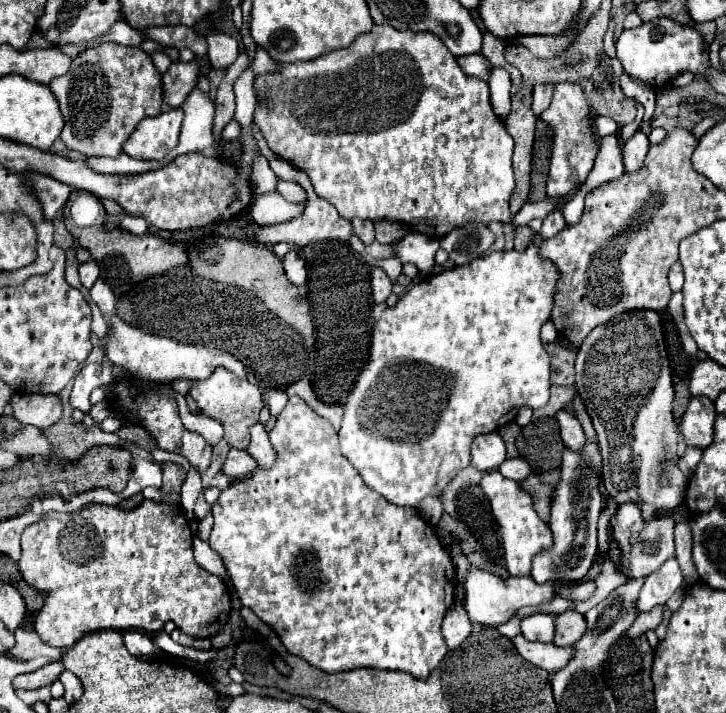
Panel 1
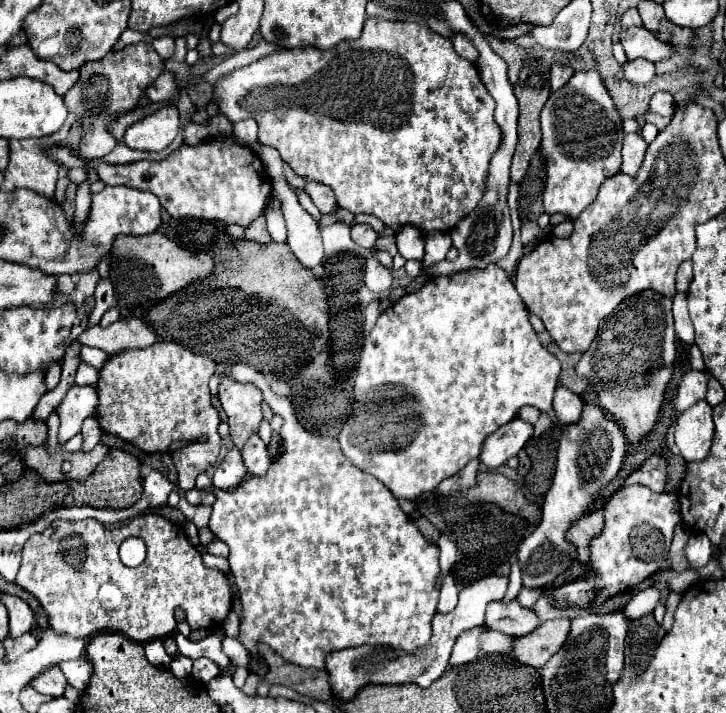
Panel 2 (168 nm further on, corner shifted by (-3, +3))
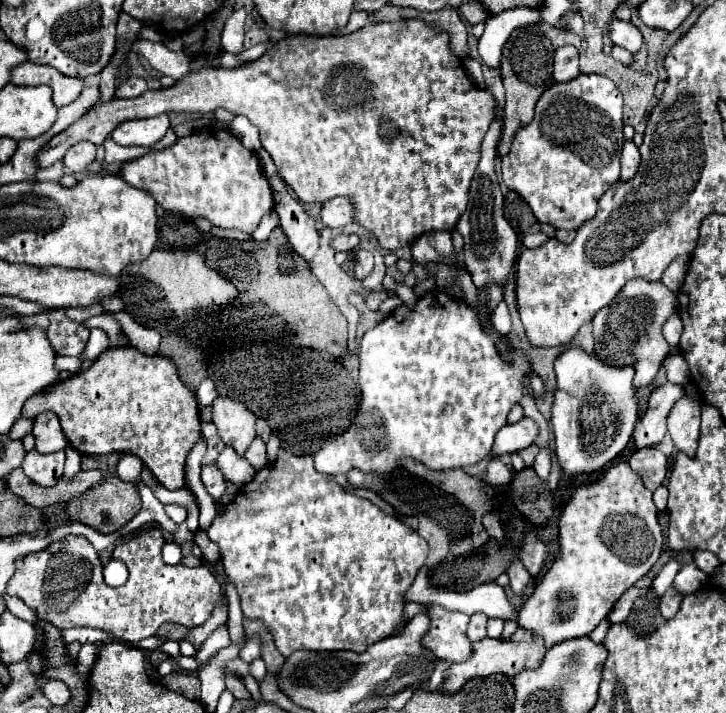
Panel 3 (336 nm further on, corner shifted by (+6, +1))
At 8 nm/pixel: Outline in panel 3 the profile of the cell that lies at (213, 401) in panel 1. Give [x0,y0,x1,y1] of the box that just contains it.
[213,397,255,455]

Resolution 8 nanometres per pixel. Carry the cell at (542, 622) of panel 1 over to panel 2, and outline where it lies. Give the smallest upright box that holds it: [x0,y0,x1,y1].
[486,601,540,635]

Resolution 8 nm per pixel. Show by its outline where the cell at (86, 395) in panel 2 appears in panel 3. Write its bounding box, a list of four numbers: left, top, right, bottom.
[33,411,67,453]

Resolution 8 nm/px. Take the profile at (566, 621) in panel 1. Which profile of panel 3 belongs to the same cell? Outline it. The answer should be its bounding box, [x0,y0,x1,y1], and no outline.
[443,635,547,693]

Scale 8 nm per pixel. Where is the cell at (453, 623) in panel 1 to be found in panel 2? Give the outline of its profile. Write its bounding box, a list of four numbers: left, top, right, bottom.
[450,627,480,667]

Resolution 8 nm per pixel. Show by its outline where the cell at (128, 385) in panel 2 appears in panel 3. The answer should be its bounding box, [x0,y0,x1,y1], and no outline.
[23,345,203,489]

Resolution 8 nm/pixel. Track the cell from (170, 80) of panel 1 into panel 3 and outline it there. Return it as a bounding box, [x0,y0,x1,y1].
[117,77,147,97]

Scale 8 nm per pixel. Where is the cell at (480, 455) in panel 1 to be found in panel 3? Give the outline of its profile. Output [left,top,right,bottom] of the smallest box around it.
[491,419,537,457]

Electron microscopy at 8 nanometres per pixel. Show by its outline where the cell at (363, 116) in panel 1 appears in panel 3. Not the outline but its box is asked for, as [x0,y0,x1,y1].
[39,19,493,249]

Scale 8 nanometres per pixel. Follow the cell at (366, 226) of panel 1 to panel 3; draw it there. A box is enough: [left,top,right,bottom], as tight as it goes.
[333,235,359,251]

